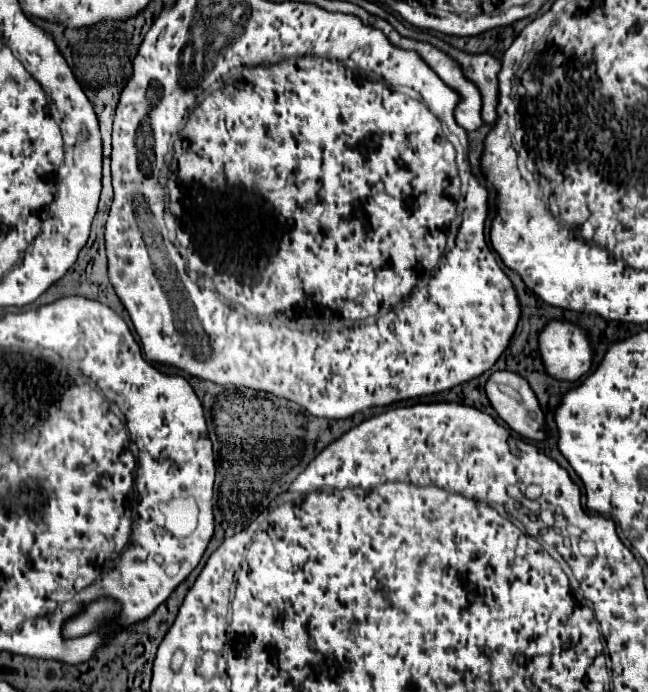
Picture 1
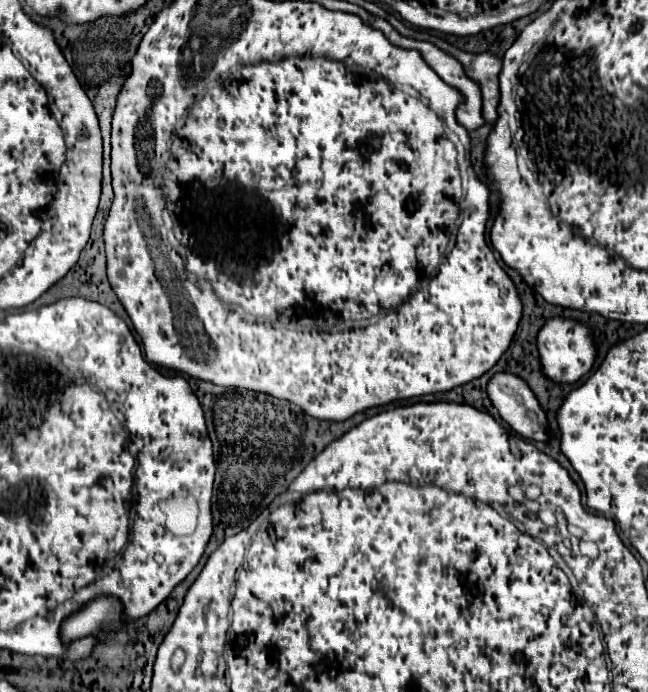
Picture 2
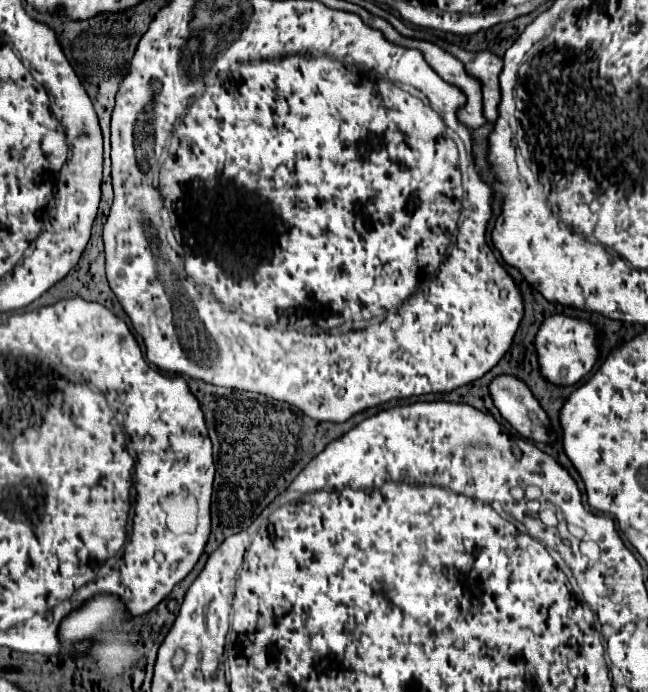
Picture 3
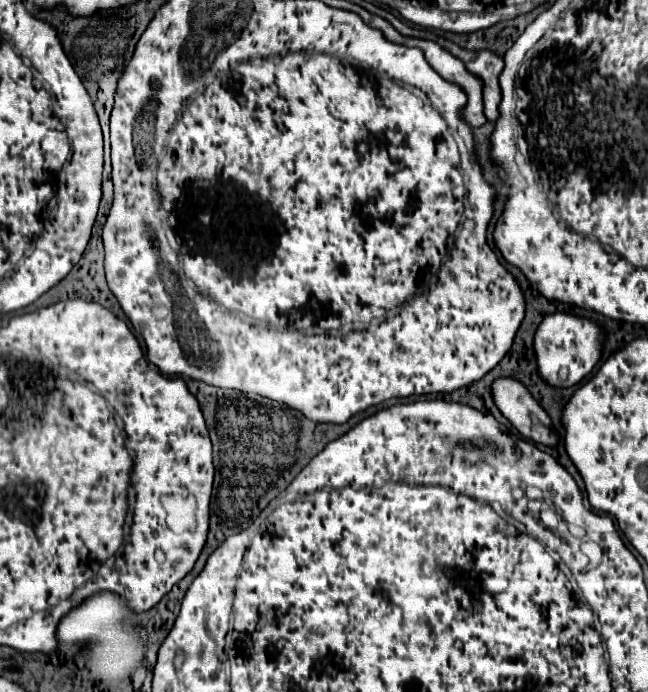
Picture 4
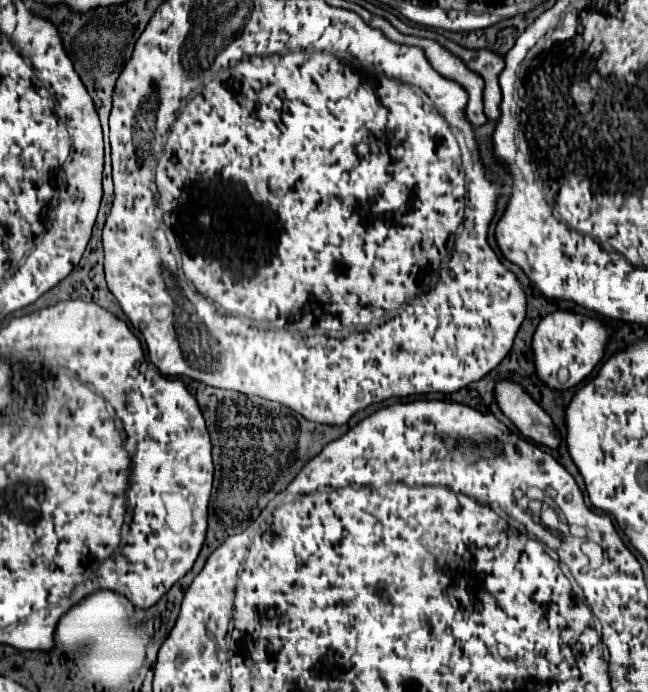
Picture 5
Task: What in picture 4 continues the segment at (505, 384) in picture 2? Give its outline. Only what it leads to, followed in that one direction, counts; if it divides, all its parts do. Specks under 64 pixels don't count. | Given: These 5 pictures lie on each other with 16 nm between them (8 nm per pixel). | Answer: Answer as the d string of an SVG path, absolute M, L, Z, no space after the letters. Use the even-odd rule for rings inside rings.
M502 376L492 382L492 398L504 418L528 440L548 446L556 444L550 434L550 418L542 406L534 400L530 390L512 376Z

